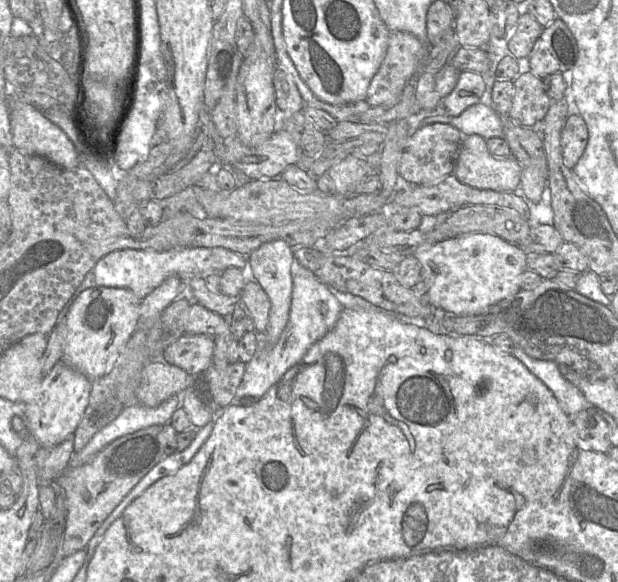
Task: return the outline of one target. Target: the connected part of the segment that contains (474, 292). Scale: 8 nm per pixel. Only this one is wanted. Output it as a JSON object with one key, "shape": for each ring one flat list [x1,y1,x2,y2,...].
{"shape":[[469,233,443,240,433,246,421,246,411,255,420,262,430,278,430,304,457,316,481,314,491,305,514,296,521,290,521,275,528,268,528,255,521,247,488,233]]}

